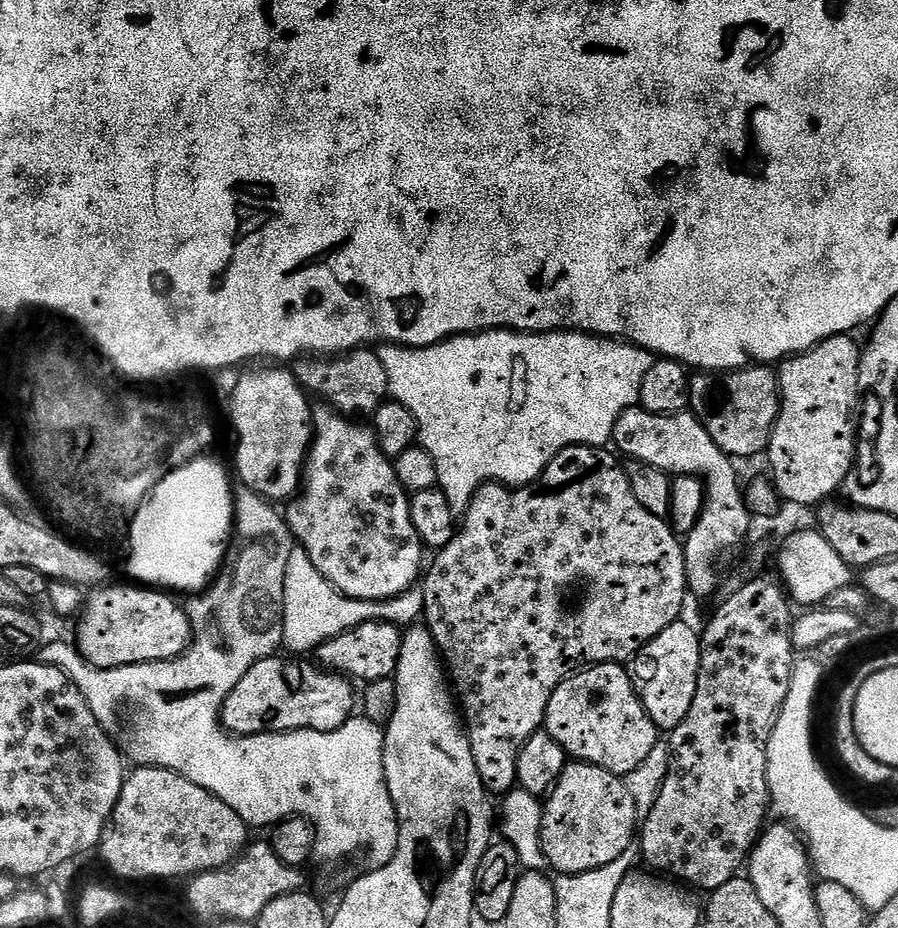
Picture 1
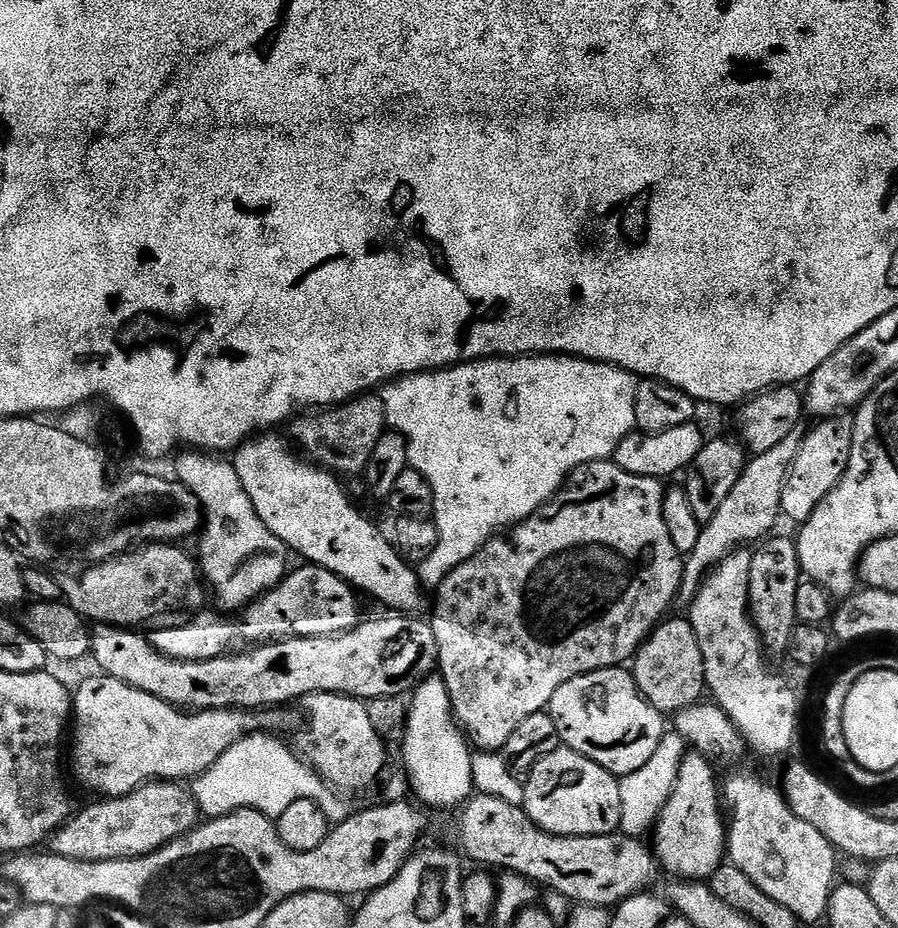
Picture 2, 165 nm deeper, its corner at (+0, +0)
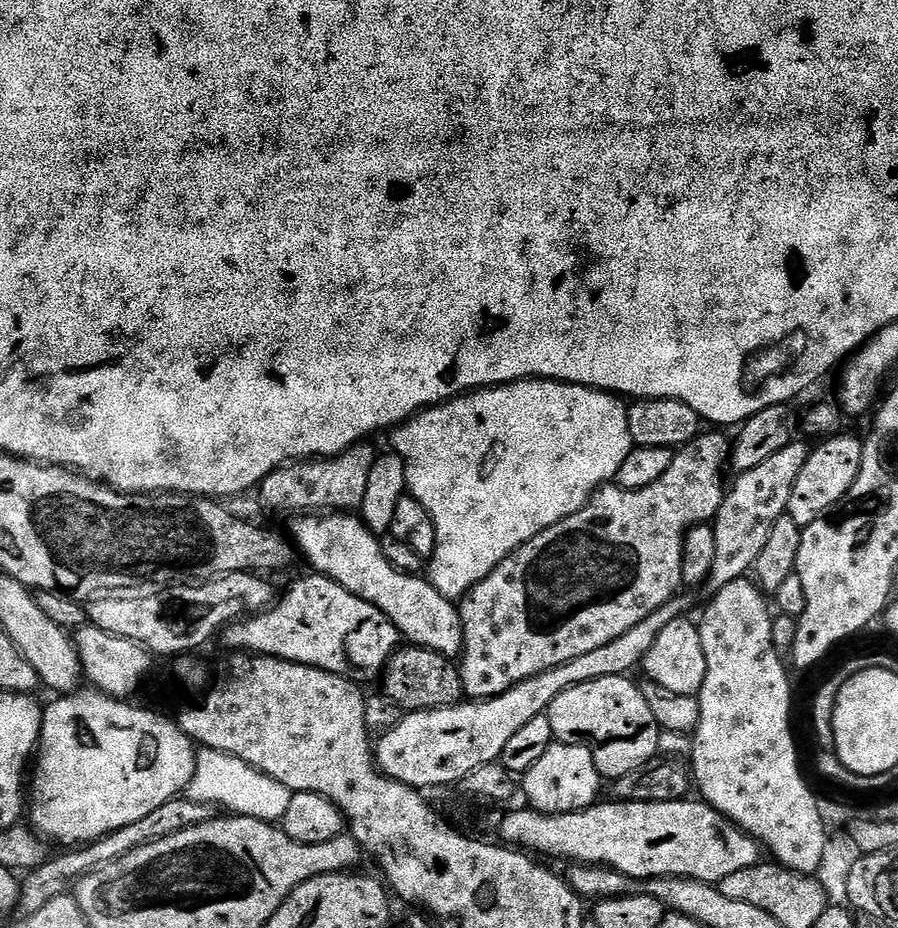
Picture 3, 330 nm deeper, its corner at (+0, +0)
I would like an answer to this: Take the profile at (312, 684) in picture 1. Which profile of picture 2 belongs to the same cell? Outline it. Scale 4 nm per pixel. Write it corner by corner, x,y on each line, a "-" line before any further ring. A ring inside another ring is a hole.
95,674
96,676
92,676
89,680
84,680
80,684
80,689
75,689
74,692
74,732
76,728
76,745
72,748
72,768
76,771
76,780
78,783
81,784
84,788
89,788
92,792
97,792
97,797
100,798
115,798
117,796
129,796
135,788
143,788
145,784
149,782
188,782
191,781
193,778
200,776
209,768
210,766
214,766
214,762
218,762
218,758
222,758
222,754
226,754
226,750
230,750
230,746
234,746
238,743
238,741
245,739
249,734
255,733
252,732
255,728
276,728
280,724
280,712
276,710
268,711
268,710
245,710
242,708
215,708
214,710
206,710
205,712
192,712
189,714
187,711
175,708
173,704
167,704
165,700
159,700
158,698
154,698
154,694
146,694
142,690
138,690
137,688
131,688
129,684
123,684
122,682
118,682
114,678
110,678
109,676
105,676
103,674

